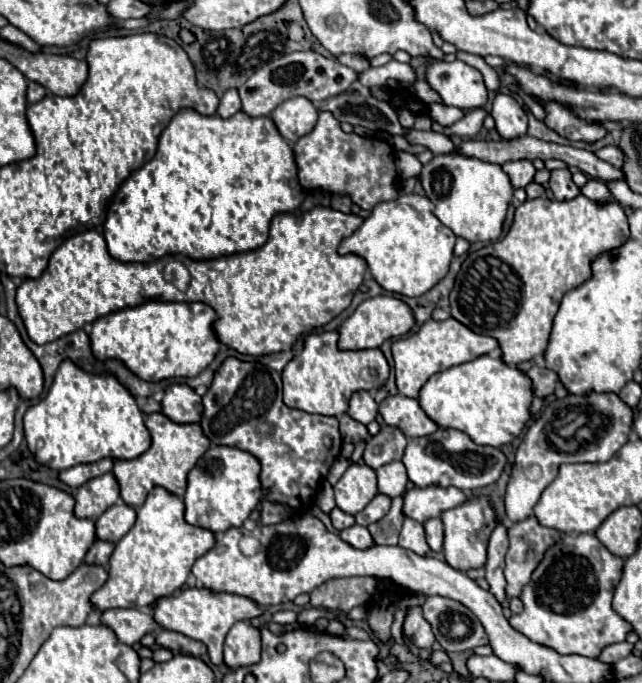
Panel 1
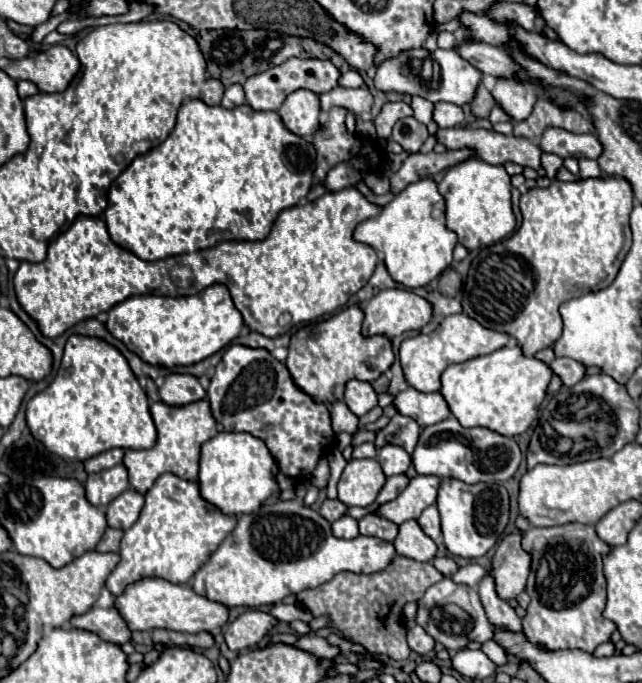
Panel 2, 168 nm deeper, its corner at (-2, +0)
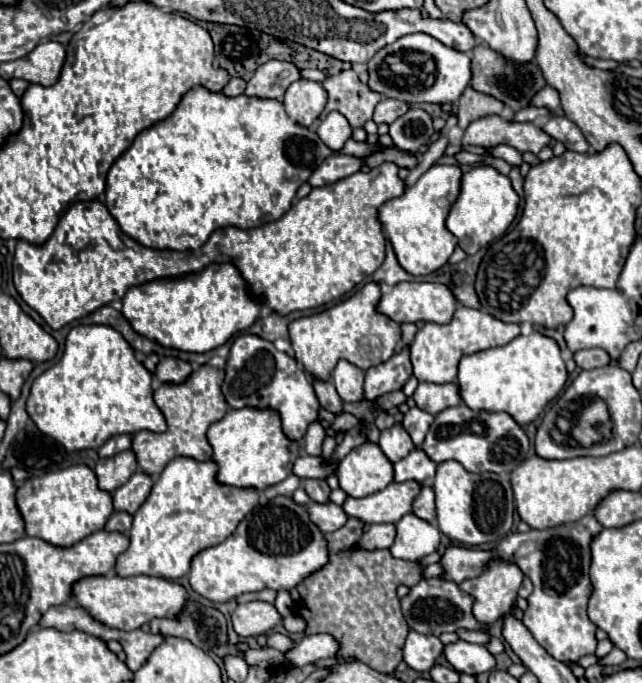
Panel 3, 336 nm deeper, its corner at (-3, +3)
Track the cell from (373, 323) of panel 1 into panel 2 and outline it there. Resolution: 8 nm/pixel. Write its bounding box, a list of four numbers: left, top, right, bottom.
[362,289,432,339]

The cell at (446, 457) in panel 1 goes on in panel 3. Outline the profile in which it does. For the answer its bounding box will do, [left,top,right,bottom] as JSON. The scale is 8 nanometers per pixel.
[421,402,529,472]

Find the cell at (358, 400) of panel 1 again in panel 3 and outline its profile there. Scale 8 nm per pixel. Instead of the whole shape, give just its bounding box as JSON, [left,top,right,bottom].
[333,360,363,402]

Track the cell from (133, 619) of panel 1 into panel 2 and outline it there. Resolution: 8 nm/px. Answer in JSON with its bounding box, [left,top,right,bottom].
[70,582,132,645]

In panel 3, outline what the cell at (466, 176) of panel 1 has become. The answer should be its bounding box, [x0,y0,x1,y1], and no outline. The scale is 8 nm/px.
[447,164,519,254]

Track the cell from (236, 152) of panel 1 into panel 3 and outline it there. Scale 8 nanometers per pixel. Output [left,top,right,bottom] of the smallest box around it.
[105,78,333,250]

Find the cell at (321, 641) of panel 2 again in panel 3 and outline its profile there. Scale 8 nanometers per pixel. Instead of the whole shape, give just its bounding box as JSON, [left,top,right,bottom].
[267,634,293,654]

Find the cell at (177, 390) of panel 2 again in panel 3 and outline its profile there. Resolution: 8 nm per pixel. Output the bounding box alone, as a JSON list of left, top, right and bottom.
[155,356,193,384]

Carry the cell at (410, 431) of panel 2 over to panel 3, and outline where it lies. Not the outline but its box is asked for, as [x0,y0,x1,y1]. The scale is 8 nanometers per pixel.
[403,406,433,446]

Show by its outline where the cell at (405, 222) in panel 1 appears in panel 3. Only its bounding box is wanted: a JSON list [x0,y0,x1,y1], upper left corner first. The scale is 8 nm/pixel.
[379,164,463,276]

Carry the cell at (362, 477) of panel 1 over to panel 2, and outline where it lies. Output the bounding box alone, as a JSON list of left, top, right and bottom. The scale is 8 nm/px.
[338,459,386,507]

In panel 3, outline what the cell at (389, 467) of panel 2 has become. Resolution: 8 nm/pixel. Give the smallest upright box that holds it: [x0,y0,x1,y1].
[379,422,415,464]

